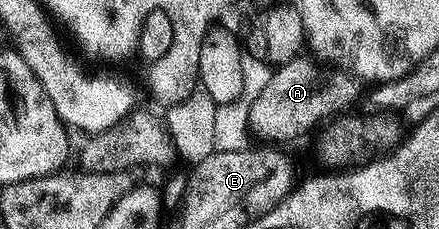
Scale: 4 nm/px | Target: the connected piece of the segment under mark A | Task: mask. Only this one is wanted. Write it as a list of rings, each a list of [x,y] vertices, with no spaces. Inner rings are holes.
[[[306,57],[275,66],[270,72],[267,85],[251,103],[247,117],[249,134],[255,140],[263,139],[266,145],[290,143],[308,134],[321,119],[326,121],[345,112],[349,108],[346,106],[354,99],[354,86],[355,80],[346,72],[323,69],[317,62]]]

